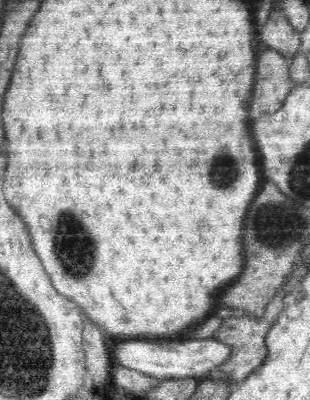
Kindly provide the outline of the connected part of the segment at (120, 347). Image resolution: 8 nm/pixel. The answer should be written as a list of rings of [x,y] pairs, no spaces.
[[[210,338],[195,340],[123,340],[113,346],[113,360],[125,368],[137,370],[150,377],[180,379],[196,377],[204,379],[213,374],[213,370],[222,365],[230,355],[230,349],[222,342]]]

